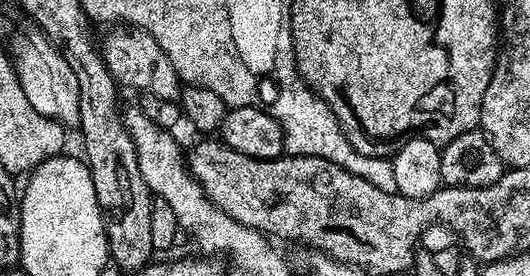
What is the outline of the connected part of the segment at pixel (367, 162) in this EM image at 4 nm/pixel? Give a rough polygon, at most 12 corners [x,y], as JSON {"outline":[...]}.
{"outline":[[263,87],[290,154],[321,157],[398,192],[391,159],[353,149],[331,106]]}

